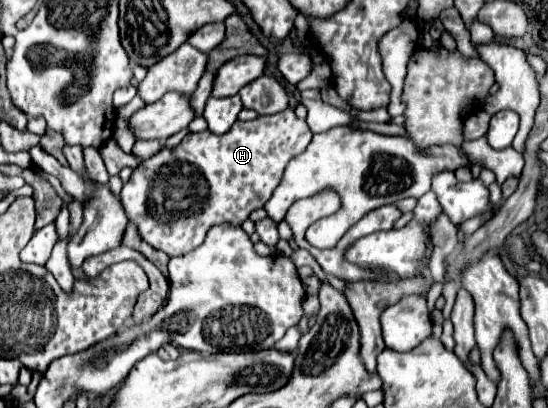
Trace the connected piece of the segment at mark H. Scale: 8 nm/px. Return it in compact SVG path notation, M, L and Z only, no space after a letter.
M292 109L280 111L276 115L256 117L248 123L236 121L224 135L214 135L210 131L188 133L178 147L164 149L134 169L130 181L122 187L120 203L128 221L138 227L142 241L150 243L158 251L168 253L170 257L184 255L202 245L210 227L220 223L240 227L254 209L264 207L282 181L282 173L288 161L300 155L308 147L310 139L310 127L304 119L298 119Z

